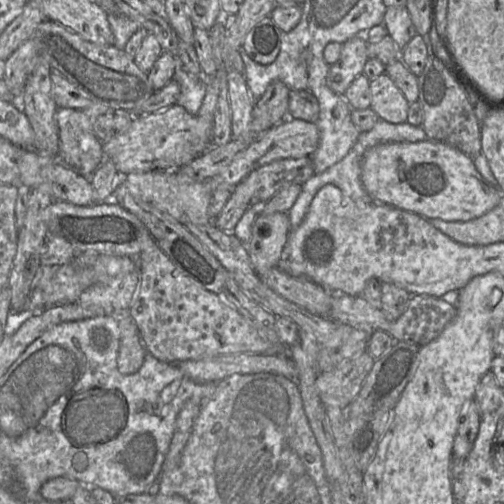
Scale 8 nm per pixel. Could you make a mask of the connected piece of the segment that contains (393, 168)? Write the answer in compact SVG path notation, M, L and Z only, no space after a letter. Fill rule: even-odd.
M429 139L420 142L388 142L372 147L361 163L361 181L367 194L377 204L397 207L426 219L449 222L479 218L494 209L502 198L501 191L479 173L472 157L454 146Z

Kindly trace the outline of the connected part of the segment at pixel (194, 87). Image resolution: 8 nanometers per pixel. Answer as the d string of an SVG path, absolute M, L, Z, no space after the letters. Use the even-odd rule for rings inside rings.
M179 63L174 79L180 87L177 103L188 113L197 115L207 91L206 84L201 78L188 73Z

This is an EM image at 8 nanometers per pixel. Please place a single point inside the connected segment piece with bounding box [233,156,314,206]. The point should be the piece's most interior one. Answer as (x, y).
(262, 184)

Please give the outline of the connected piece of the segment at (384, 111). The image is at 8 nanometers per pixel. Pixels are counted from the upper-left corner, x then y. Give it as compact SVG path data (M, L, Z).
M386 73L370 80L370 92L370 109L379 119L391 123L407 122L410 103Z

